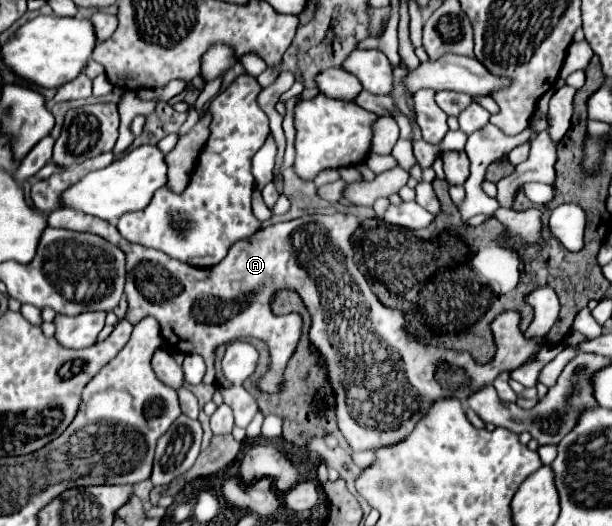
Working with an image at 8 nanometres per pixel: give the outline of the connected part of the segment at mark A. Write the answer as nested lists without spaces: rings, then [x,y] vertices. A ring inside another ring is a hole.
[[[56,209],[46,217],[48,227],[62,227],[70,231],[80,233],[94,233],[104,239],[108,239],[112,245],[120,247],[126,255],[126,299],[128,299],[128,311],[126,321],[136,325],[144,317],[154,317],[160,325],[160,335],[174,347],[178,347],[182,353],[198,353],[206,361],[206,374],[203,383],[214,383],[214,349],[230,343],[234,339],[244,337],[256,337],[268,343],[270,349],[270,367],[258,379],[258,389],[264,393],[278,393],[284,383],[284,367],[288,359],[292,357],[298,339],[300,339],[300,315],[284,315],[276,317],[270,309],[272,297],[276,291],[288,289],[296,291],[306,309],[312,317],[310,327],[310,347],[322,355],[326,361],[326,377],[334,391],[334,409],[336,409],[336,423],[344,439],[354,451],[364,449],[376,449],[382,445],[392,445],[408,435],[408,431],[414,429],[418,419],[426,413],[430,403],[440,395],[456,395],[458,399],[466,399],[474,391],[478,391],[484,385],[490,385],[498,373],[504,369],[512,371],[524,363],[528,355],[532,355],[536,349],[540,349],[540,339],[526,339],[520,331],[520,313],[518,311],[504,311],[492,321],[492,333],[498,345],[498,351],[494,359],[486,365],[480,365],[474,361],[474,357],[468,351],[450,351],[442,347],[422,345],[410,331],[406,323],[406,315],[400,309],[388,309],[384,307],[378,297],[372,293],[368,279],[358,271],[354,263],[354,247],[352,247],[352,235],[360,227],[360,219],[354,215],[334,213],[334,215],[302,215],[298,219],[276,223],[270,227],[264,227],[258,235],[254,235],[248,241],[238,241],[226,255],[222,263],[208,269],[198,269],[186,263],[180,263],[172,257],[168,257],[162,251],[148,249],[144,245],[134,245],[126,241],[118,229],[98,217],[72,211],[72,209]]]

